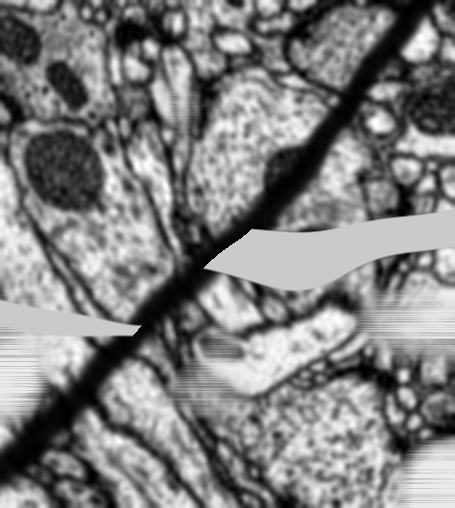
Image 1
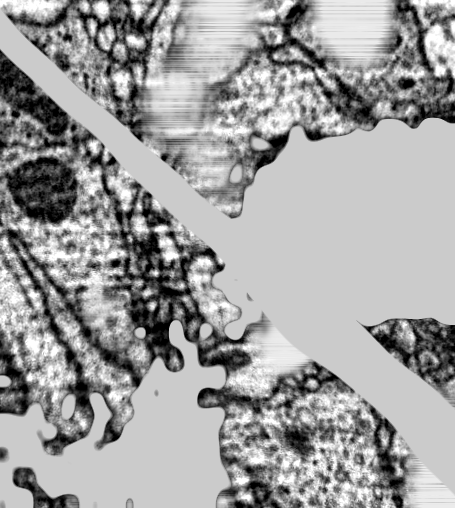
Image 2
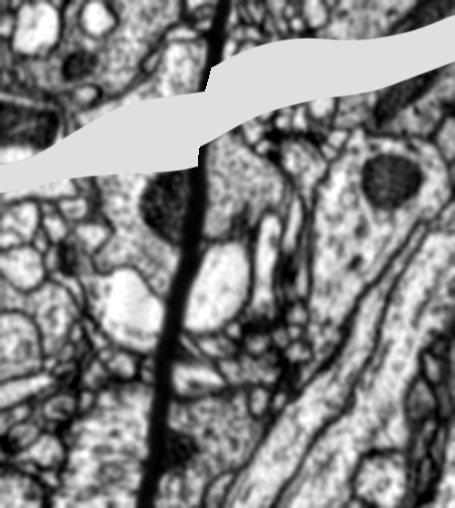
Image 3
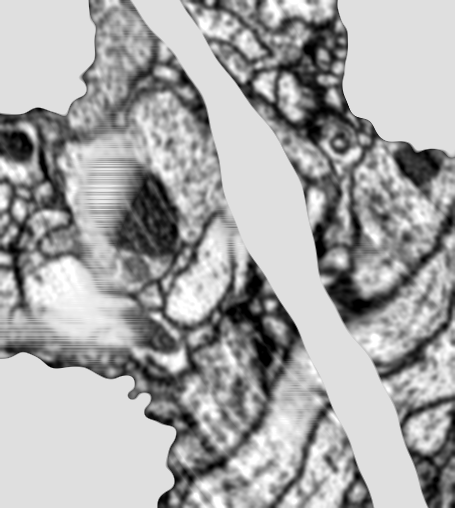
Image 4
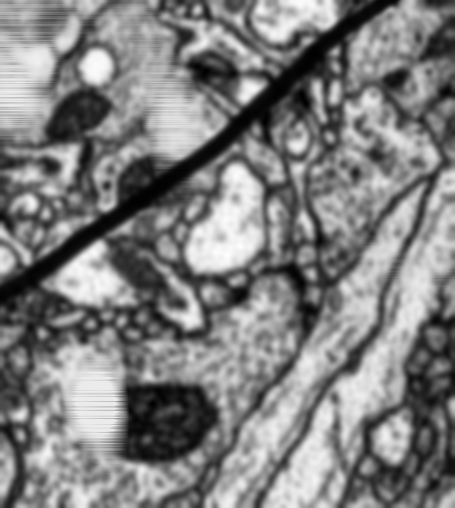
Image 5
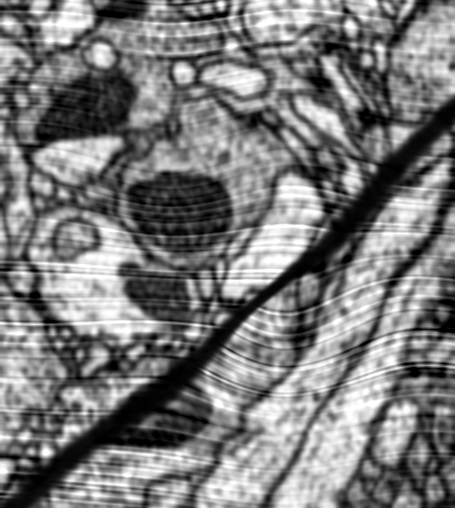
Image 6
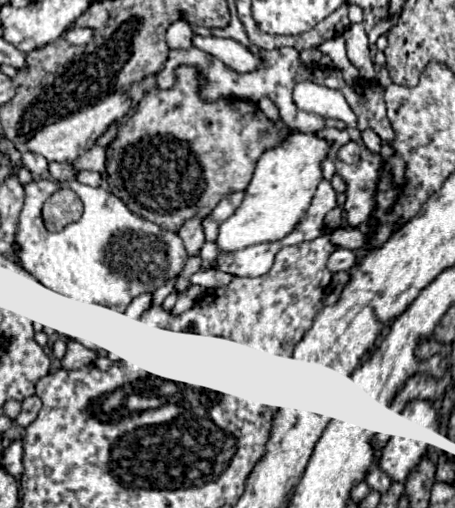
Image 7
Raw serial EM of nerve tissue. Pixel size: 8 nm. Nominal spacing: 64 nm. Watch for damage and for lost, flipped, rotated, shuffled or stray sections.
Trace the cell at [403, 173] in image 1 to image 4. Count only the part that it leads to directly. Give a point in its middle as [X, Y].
[44, 193]

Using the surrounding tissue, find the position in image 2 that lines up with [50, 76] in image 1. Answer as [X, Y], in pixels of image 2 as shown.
[37, 108]

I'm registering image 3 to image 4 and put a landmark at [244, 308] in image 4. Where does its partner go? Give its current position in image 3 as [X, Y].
[268, 336]

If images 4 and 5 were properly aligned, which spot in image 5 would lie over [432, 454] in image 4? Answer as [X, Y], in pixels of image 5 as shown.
[395, 464]

